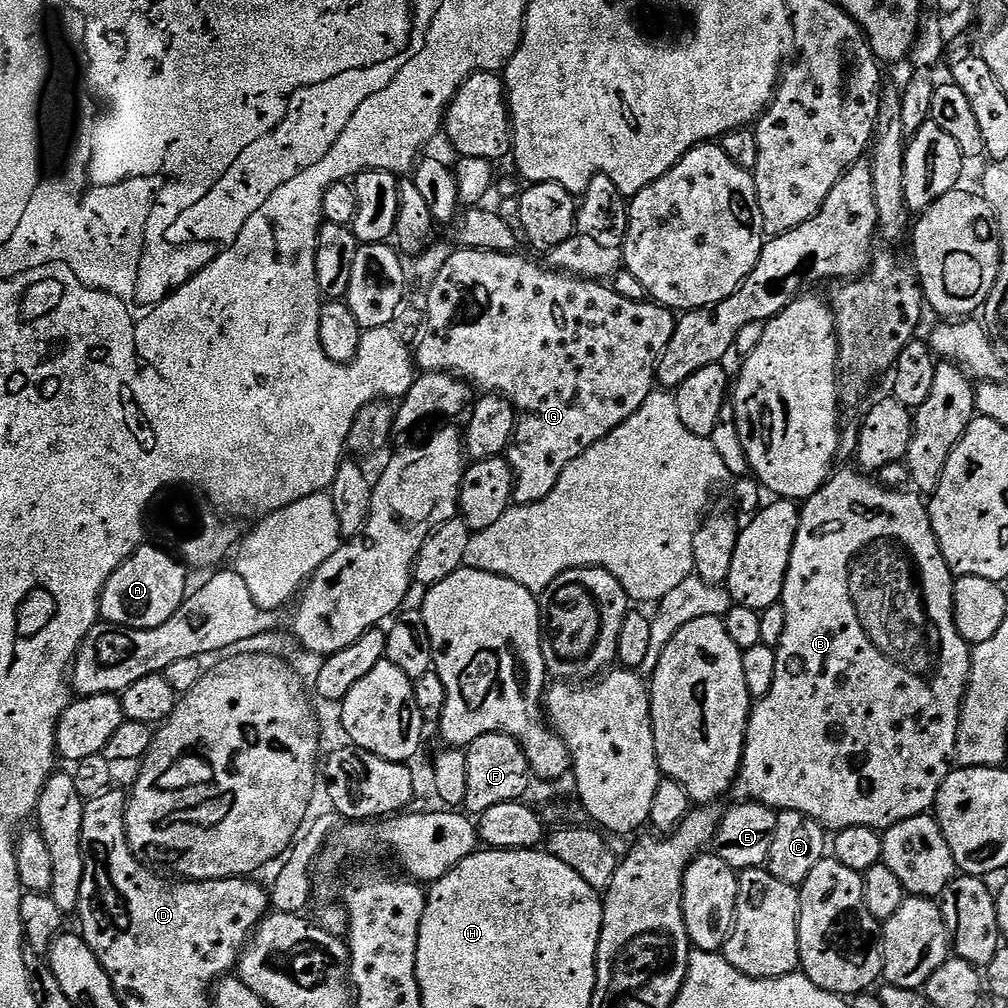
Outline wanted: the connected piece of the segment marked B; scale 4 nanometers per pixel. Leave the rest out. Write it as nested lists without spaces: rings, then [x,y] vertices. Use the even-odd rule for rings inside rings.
[[[837,471],[835,475],[829,479],[827,484],[821,486],[821,488],[814,493],[809,500],[803,501],[800,508],[800,525],[798,526],[798,536],[792,547],[792,553],[790,554],[790,566],[788,567],[788,573],[786,574],[786,582],[784,583],[784,594],[782,597],[782,603],[784,606],[784,613],[786,614],[786,630],[782,630],[782,638],[780,644],[775,649],[776,657],[778,658],[778,666],[774,670],[774,686],[770,686],[770,694],[759,697],[753,703],[752,714],[748,718],[748,732],[744,735],[744,757],[740,763],[740,774],[736,777],[736,783],[734,785],[735,799],[740,802],[751,802],[754,804],[764,804],[768,808],[774,808],[780,812],[797,812],[798,814],[806,814],[810,818],[814,818],[822,825],[826,830],[839,830],[842,828],[849,828],[850,826],[866,826],[867,828],[874,828],[877,830],[887,830],[893,828],[898,822],[906,822],[906,818],[914,818],[915,816],[925,815],[935,805],[936,795],[938,790],[942,786],[942,782],[946,782],[948,775],[954,771],[954,761],[956,758],[956,743],[958,742],[958,730],[960,720],[960,708],[963,706],[964,693],[968,688],[968,678],[971,674],[971,660],[972,653],[970,651],[970,645],[967,644],[962,638],[962,634],[958,634],[958,626],[954,622],[954,598],[952,597],[952,586],[954,583],[954,577],[952,571],[948,569],[948,563],[946,558],[942,554],[942,550],[938,546],[938,538],[934,534],[932,529],[932,523],[928,517],[928,509],[925,501],[915,491],[912,492],[891,492],[888,488],[883,488],[880,484],[875,484],[873,477],[868,474],[861,474],[856,472],[840,472]],[[836,684],[848,684],[848,686],[856,686],[860,690],[852,690],[848,694],[858,694],[860,696],[860,728],[844,728],[846,732],[834,732],[834,728],[838,726],[832,726],[828,728],[828,732],[812,732],[804,722],[806,728],[794,728],[794,722],[786,724],[786,708],[788,708],[788,700],[790,704],[794,704],[792,700],[792,686],[836,686]]]

